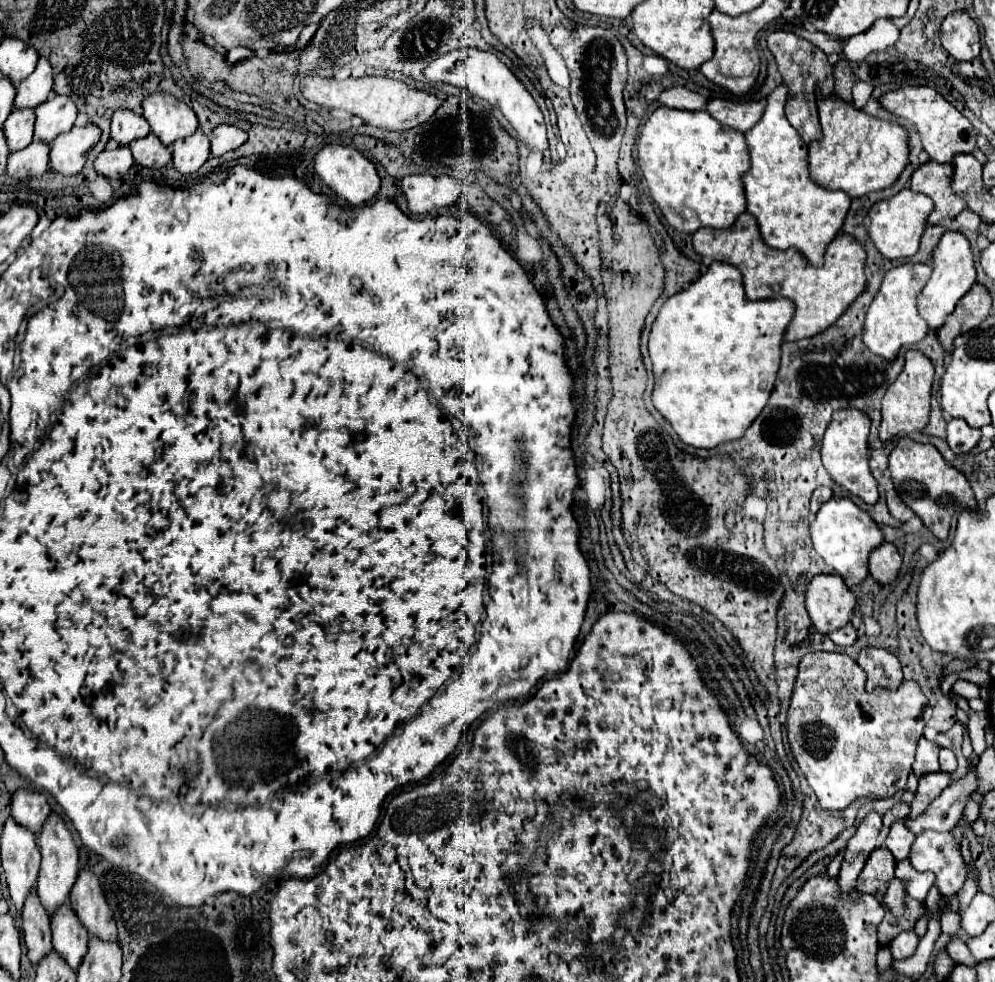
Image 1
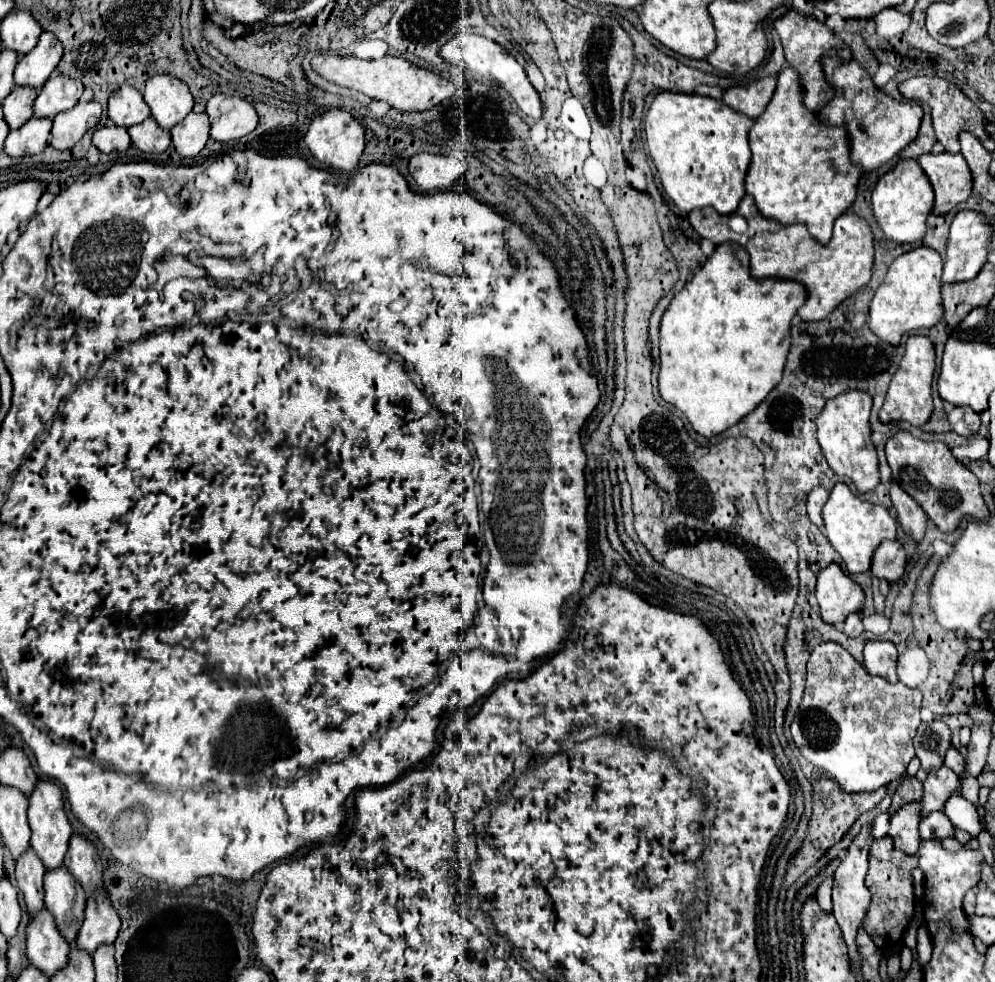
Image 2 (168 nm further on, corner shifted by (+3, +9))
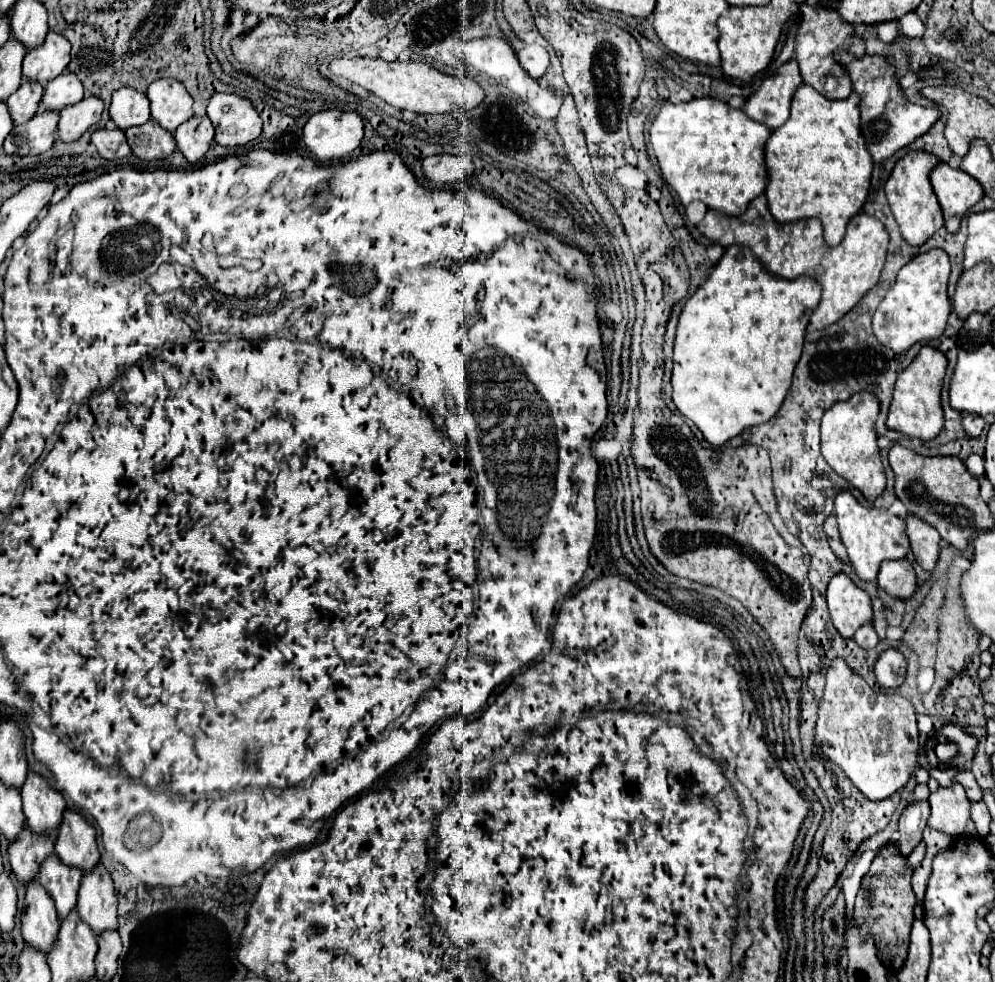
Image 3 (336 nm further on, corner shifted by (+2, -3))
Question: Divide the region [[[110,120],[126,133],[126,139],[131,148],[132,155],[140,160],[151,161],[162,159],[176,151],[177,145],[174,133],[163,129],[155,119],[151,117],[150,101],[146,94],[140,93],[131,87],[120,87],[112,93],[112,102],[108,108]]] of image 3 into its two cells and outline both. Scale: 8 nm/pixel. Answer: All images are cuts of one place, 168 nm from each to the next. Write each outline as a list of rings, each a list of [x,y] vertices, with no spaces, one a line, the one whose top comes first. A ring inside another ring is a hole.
[[[120,87],[112,93],[108,108],[110,120],[122,131],[147,123],[151,119],[150,101],[146,94],[131,87]]]
[[[153,118],[147,123],[129,127],[124,133],[132,155],[140,160],[162,159],[177,149],[174,133],[163,129]]]

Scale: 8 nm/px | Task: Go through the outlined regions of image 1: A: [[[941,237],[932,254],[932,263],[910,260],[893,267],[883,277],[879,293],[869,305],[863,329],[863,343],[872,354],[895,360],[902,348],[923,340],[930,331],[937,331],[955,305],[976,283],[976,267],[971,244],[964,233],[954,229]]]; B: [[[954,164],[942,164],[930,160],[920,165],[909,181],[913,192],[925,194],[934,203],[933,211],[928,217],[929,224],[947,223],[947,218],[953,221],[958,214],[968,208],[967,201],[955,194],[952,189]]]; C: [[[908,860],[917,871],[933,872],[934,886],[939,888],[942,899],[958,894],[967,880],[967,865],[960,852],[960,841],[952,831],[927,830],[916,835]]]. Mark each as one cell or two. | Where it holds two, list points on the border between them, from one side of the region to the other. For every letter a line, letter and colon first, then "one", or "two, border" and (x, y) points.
A: two, border (931, 264), (930, 275), (919, 291), (917, 299), (919, 313), (930, 330)
B: one
C: one

